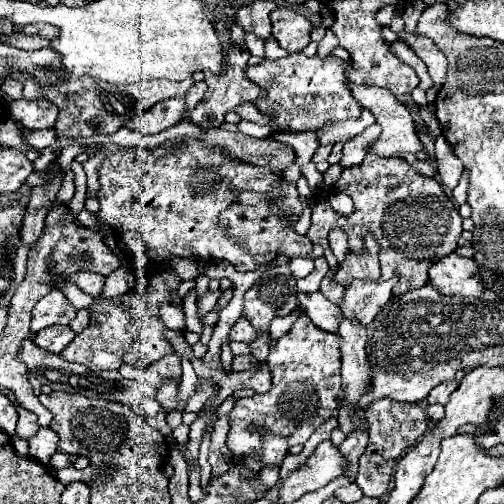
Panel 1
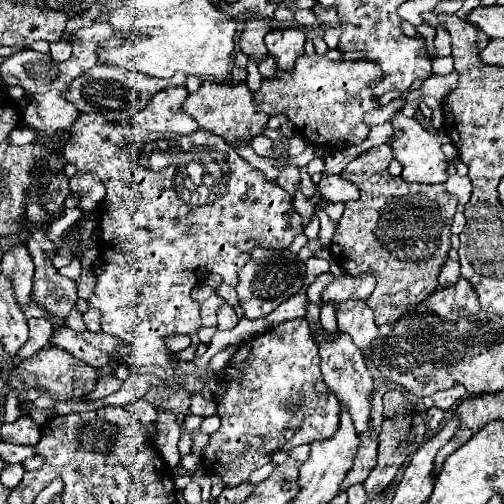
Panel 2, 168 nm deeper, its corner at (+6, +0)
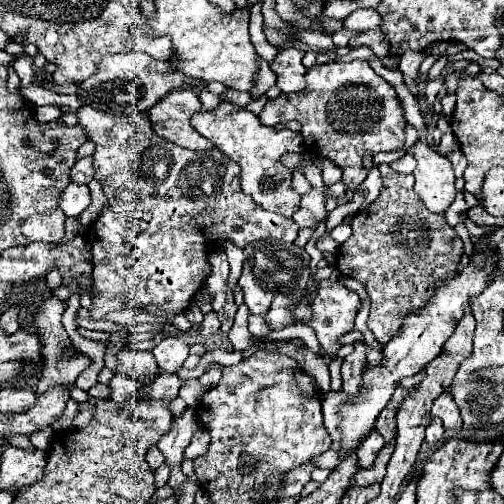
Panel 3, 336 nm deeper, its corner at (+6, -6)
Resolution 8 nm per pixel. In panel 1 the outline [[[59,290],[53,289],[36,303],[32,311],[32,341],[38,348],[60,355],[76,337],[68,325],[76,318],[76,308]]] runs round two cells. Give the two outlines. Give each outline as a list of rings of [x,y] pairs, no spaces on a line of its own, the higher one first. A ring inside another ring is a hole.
[[[59,289],[48,292],[34,306],[30,325],[31,333],[53,325],[69,326],[70,321],[76,318],[77,310],[74,307]]]
[[[53,325],[32,334],[32,341],[38,348],[60,355],[76,337],[70,326]]]

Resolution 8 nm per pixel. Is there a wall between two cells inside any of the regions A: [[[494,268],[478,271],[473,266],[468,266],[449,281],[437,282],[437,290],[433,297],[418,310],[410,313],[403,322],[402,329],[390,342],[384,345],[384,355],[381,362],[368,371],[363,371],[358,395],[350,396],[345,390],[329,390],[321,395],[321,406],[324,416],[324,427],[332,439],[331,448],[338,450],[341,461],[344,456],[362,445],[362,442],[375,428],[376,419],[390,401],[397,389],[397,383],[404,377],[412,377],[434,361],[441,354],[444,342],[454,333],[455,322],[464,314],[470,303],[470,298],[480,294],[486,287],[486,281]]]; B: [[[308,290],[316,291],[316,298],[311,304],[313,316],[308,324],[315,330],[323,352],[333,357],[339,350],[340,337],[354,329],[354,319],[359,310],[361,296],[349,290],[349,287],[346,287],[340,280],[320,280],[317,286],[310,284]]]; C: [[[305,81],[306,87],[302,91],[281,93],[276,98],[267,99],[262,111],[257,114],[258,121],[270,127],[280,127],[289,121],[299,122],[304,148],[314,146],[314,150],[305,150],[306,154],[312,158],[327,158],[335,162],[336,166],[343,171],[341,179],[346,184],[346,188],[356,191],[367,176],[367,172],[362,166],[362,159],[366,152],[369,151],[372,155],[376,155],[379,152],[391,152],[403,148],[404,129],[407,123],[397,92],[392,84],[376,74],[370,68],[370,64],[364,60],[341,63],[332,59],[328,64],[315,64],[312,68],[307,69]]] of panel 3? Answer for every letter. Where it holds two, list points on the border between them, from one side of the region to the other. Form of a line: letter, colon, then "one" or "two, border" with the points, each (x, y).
A: one
B: one
C: one

